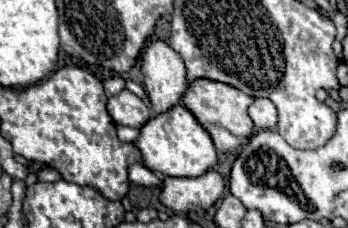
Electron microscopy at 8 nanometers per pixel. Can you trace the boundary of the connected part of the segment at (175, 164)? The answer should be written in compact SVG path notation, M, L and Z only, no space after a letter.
M174 105L170 111L154 115L140 127L140 135L134 141L142 155L142 163L154 173L170 177L200 177L216 163L216 149L210 135L198 125L184 105Z

